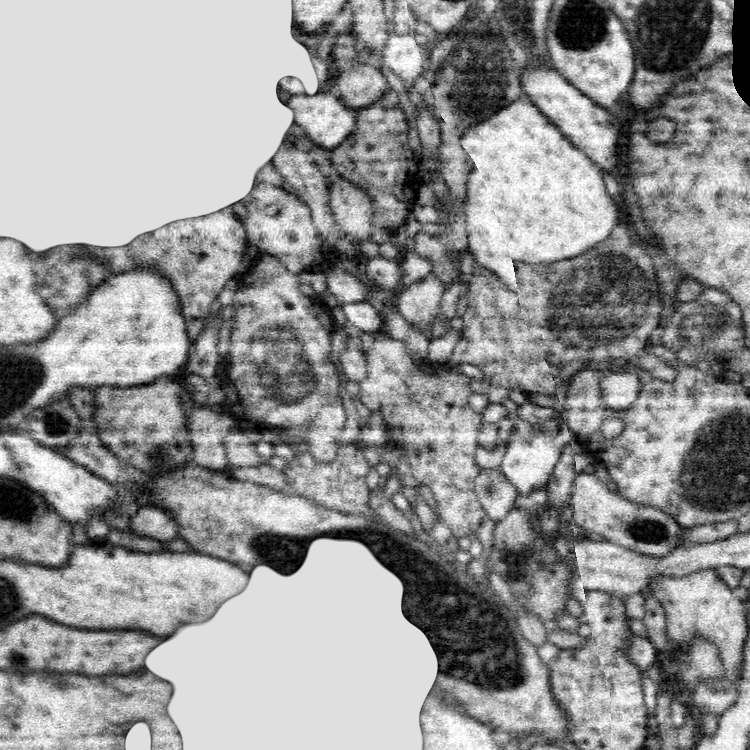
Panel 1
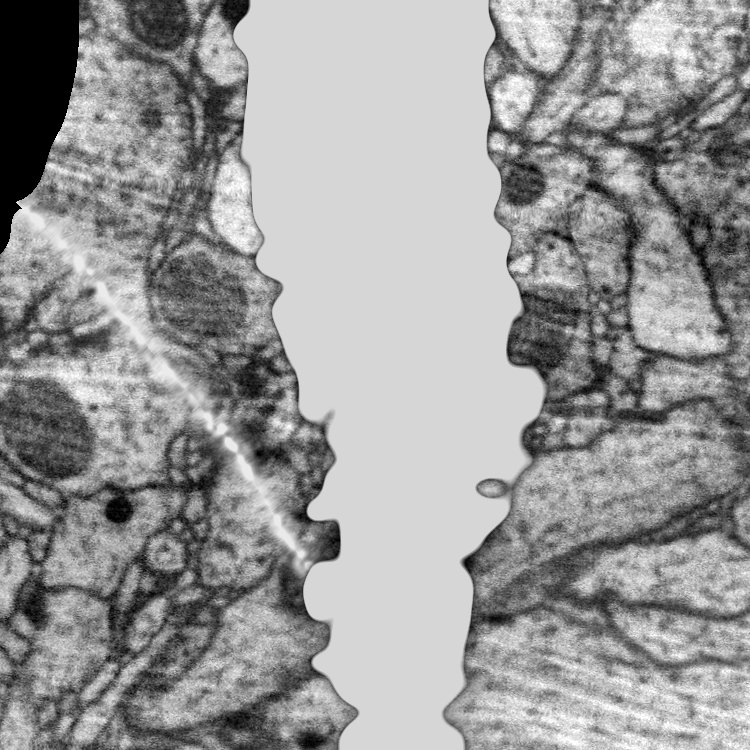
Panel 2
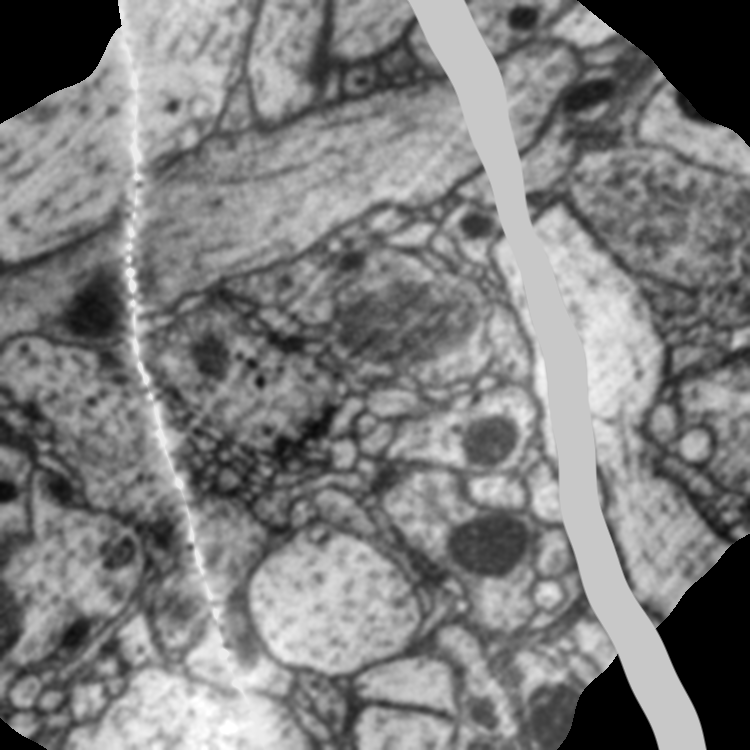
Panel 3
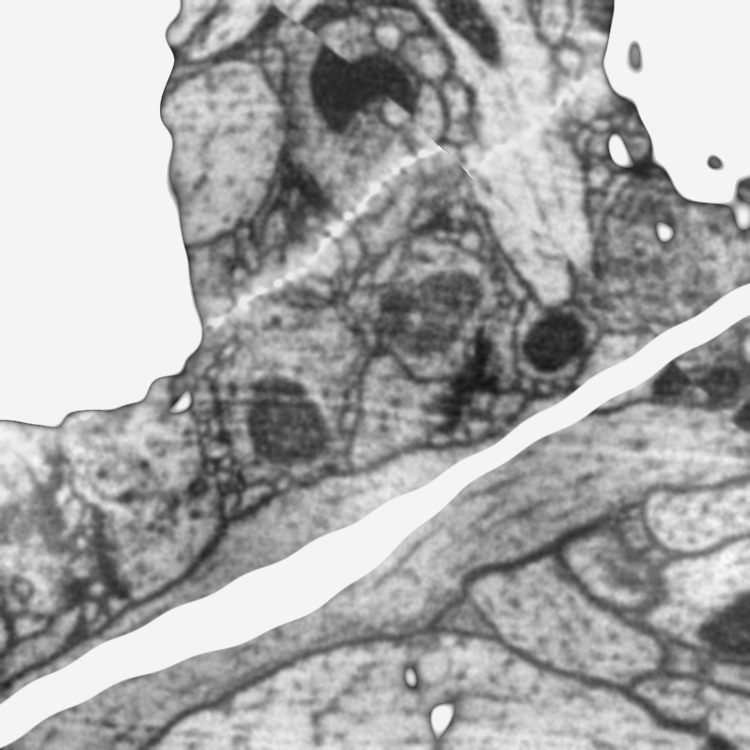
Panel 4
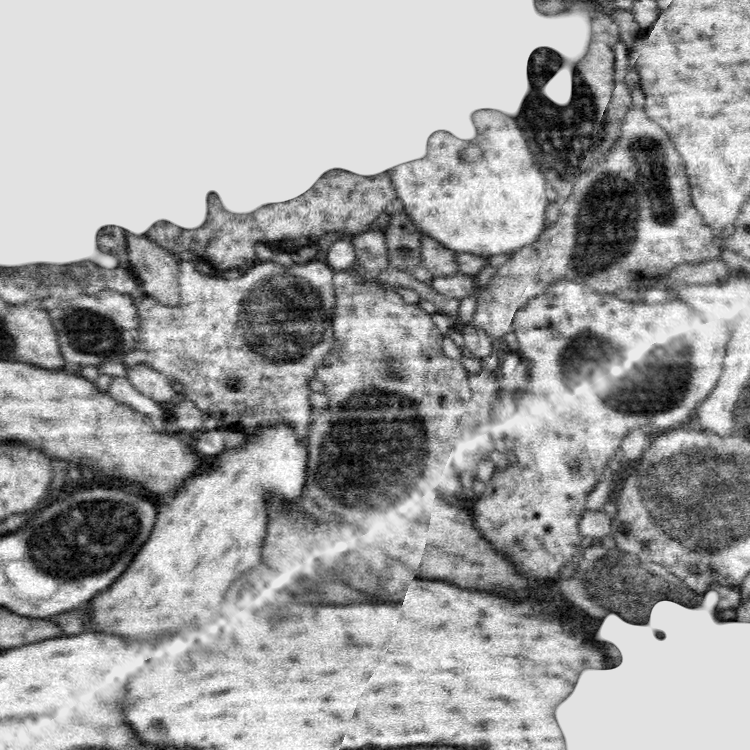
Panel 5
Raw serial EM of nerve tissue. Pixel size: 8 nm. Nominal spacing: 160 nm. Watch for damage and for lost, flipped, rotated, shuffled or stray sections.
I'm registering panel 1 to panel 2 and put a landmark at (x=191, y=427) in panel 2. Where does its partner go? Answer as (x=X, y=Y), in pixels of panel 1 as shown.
(x=594, y=443)

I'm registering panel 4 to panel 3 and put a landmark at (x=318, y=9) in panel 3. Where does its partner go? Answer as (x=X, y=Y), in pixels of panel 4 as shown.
(x=605, y=639)

